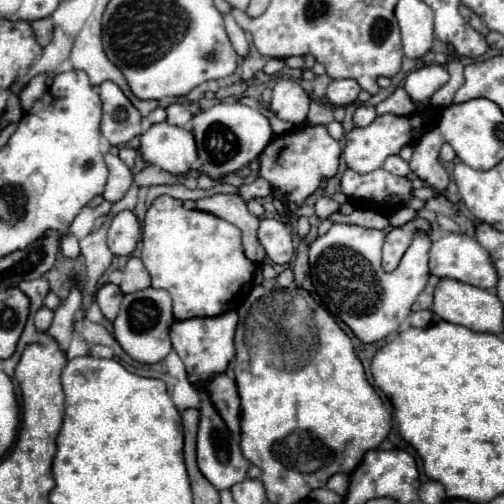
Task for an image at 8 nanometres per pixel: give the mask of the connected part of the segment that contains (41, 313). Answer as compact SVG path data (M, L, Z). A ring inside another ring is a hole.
M40 307L34 315L34 325L38 327L38 331L46 331L52 325L52 319L54 319L54 313L48 307Z

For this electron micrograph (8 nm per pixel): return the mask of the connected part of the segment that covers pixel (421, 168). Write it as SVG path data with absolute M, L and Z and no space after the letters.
M434 127L434 129L426 131L412 145L414 153L410 159L410 169L416 173L416 177L426 181L436 191L444 191L446 183L448 183L448 173L438 161L438 151L440 151L442 143L444 143L442 133L438 131L438 127Z

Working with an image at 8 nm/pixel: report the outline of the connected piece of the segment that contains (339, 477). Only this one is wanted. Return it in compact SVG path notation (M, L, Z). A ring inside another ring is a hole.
M336 473L336 475L332 475L332 477L328 479L326 487L328 487L330 491L334 491L334 493L338 493L338 495L344 497L346 491L348 491L348 477L346 477L344 473Z

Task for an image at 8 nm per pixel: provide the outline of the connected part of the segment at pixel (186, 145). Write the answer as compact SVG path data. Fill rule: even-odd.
M156 123L140 135L142 159L172 175L184 175L192 169L198 155L194 151L194 135L188 129L170 123Z

